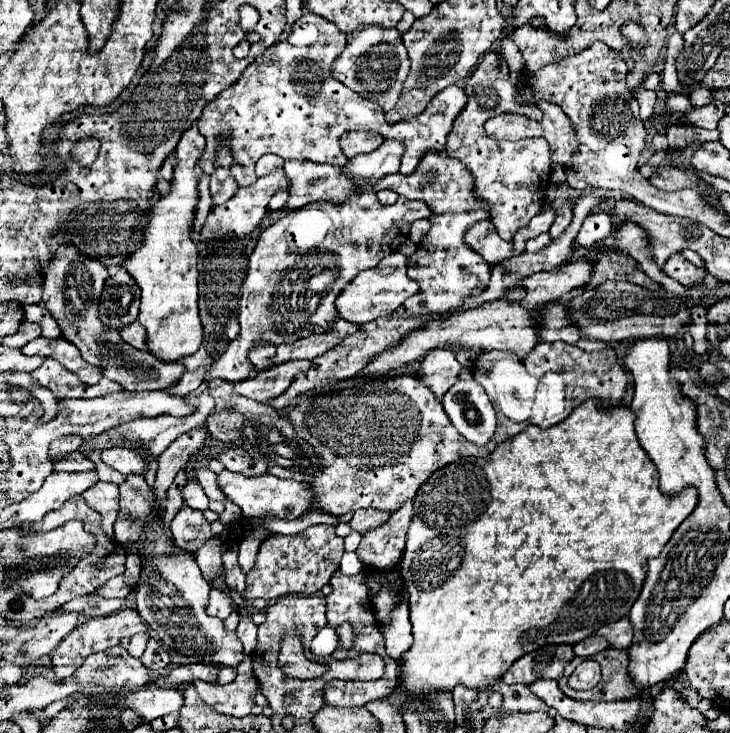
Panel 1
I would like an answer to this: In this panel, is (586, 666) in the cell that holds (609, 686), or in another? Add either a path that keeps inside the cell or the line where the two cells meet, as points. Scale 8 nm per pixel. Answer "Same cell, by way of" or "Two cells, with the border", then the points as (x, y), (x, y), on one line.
Two cells, with the border (569, 677), (568, 683), (571, 688), (574, 688), (578, 691), (592, 690), (597, 684), (599, 684), (602, 678), (601, 666), (597, 661), (593, 659)

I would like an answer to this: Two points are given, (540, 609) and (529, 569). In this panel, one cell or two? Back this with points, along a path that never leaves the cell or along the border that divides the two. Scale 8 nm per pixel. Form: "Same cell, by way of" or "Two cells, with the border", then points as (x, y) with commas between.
Same cell, by way of (540, 589)

